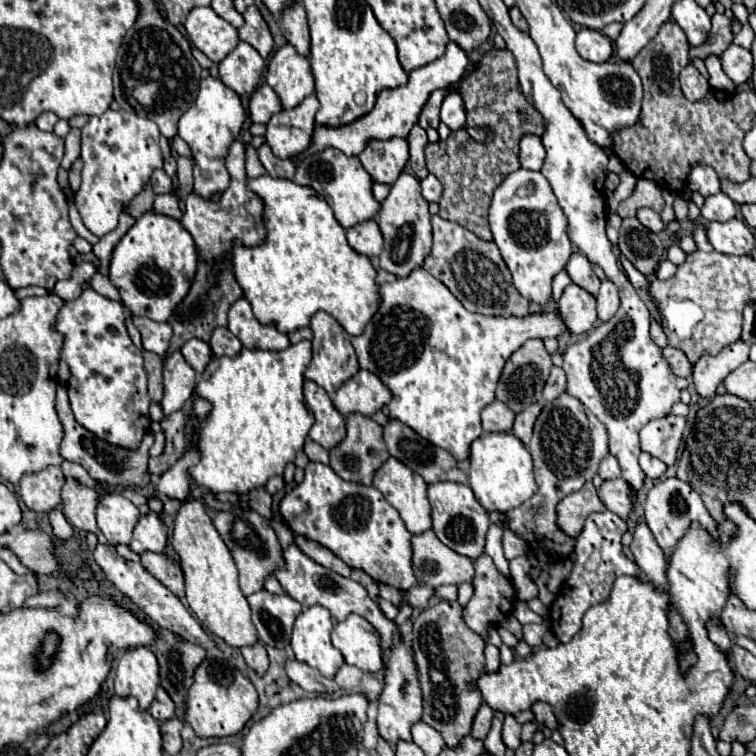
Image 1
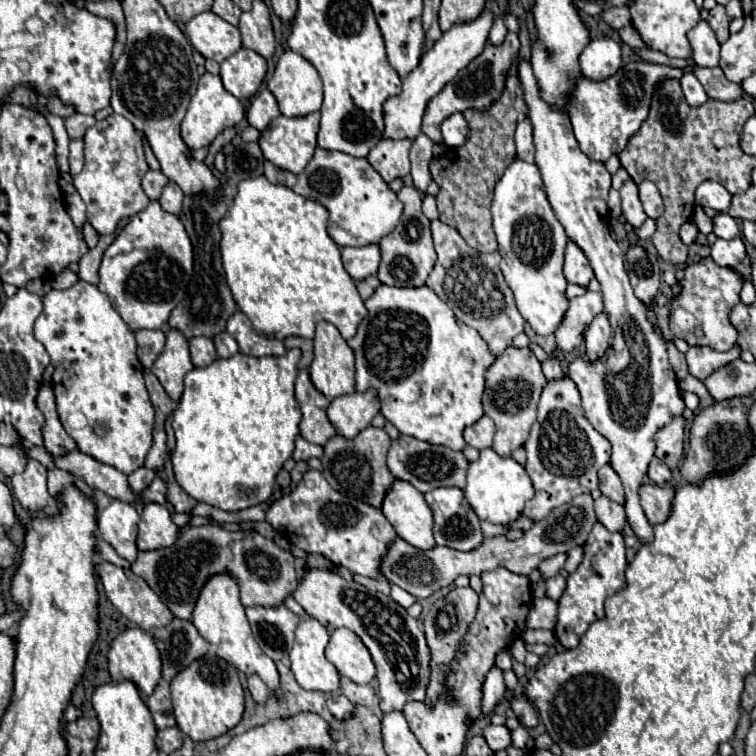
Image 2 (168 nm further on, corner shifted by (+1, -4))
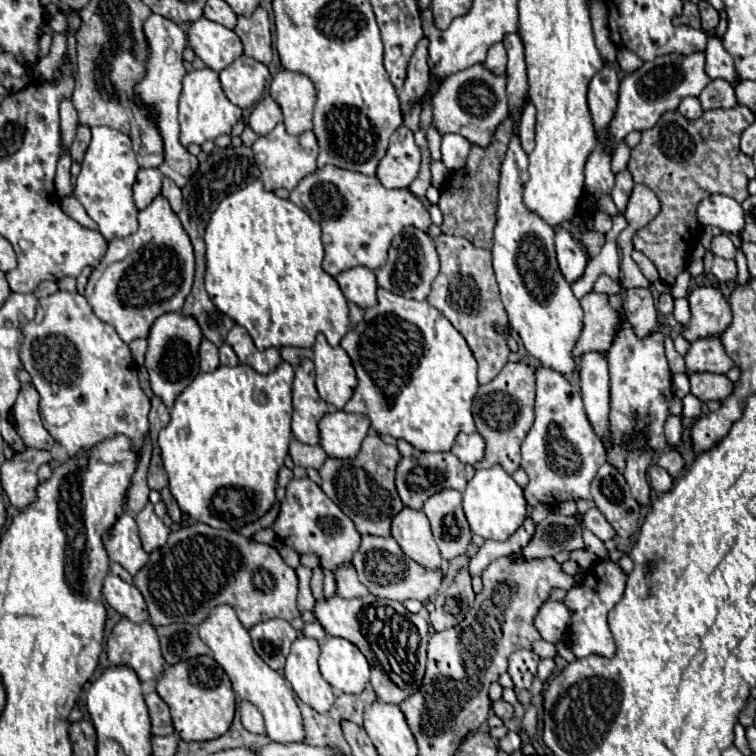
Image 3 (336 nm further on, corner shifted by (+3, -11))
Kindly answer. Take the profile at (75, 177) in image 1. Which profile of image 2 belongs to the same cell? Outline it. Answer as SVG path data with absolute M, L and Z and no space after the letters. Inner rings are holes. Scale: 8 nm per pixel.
M70 139L70 175L78 175L84 165L84 141Z

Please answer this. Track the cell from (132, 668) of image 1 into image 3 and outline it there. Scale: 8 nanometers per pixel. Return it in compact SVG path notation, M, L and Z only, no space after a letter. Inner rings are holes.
M122 618L108 636L106 654L110 664L126 664L132 668L140 682L158 678L164 668L160 642L150 622L132 624Z

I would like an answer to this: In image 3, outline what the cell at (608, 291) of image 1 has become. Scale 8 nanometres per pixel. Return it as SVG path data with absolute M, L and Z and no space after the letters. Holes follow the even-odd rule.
M604 352L582 354L580 386L588 420L594 432L602 438L608 434L608 410L610 410L610 384Z

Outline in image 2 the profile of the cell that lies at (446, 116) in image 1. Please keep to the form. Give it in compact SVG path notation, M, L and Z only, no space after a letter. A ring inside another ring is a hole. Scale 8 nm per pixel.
M454 113L442 123L442 141L446 147L462 147L470 135L470 127L462 113Z

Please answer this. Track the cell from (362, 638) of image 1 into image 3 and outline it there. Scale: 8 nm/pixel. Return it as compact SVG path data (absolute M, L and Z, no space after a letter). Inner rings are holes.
M330 638L322 646L320 672L328 684L346 694L358 694L370 682L370 664L364 654L344 638Z

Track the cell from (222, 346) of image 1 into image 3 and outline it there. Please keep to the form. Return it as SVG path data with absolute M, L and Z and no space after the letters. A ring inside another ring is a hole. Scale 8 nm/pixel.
M224 342L224 344L218 348L218 352L220 352L220 364L226 364L226 366L236 366L236 364L238 364L238 356L236 356L236 352L232 350L230 344Z

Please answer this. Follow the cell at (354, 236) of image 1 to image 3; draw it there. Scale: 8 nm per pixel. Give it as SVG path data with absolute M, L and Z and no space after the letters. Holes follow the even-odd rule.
M358 266L348 268L336 276L340 290L344 292L348 302L354 302L362 308L370 308L376 304L376 274L370 268Z

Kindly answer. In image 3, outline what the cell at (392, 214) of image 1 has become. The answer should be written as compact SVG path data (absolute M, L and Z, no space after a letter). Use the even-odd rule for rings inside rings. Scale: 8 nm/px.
M408 226L398 236L394 236L392 246L388 250L388 262L376 270L376 280L380 288L414 300L424 300L428 296L430 284L436 276L438 276L438 254L434 248L434 240L414 226Z

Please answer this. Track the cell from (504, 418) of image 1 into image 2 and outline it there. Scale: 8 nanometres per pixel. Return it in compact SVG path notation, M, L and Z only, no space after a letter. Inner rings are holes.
M482 417L476 425L464 429L464 441L466 441L466 445L482 451L486 447L492 447L494 433L496 433L496 427L492 425L492 419Z

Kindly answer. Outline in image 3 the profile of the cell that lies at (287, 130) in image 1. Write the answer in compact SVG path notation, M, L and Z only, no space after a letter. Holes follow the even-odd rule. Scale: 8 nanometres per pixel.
M278 124L270 134L260 136L254 146L254 158L256 164L262 172L260 180L264 182L266 190L276 190L276 188L286 188L286 190L294 190L296 184L310 172L316 170L316 156L318 156L318 142L312 130L300 134L300 136L292 136L286 132L284 124Z

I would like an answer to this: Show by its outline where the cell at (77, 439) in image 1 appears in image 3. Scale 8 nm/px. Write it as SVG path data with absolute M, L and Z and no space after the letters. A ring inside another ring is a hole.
M22 384L20 396L14 404L14 428L28 448L52 450L54 438L46 432L38 412L38 390L32 384Z

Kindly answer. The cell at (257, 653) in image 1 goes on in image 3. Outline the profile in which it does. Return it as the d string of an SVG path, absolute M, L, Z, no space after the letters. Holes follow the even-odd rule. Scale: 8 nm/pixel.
M246 700L240 704L240 716L242 716L242 724L246 730L254 732L254 734L262 734L264 732L264 720L262 720L262 712L258 712L258 708L254 708L254 704L246 704Z

